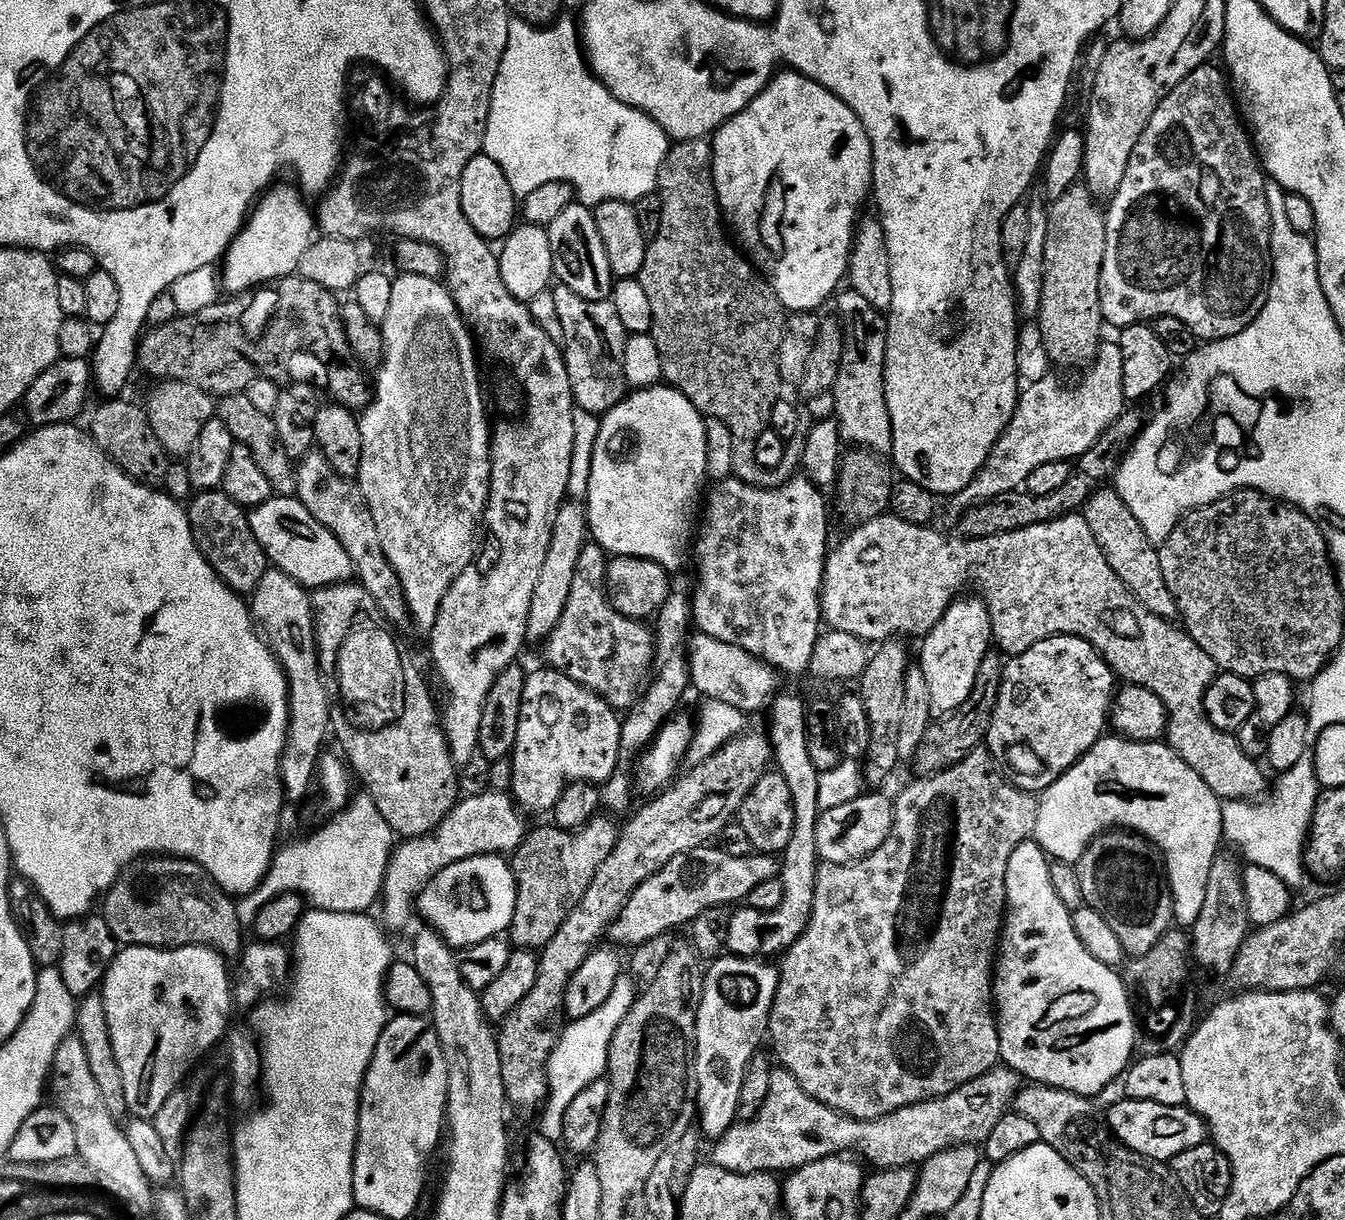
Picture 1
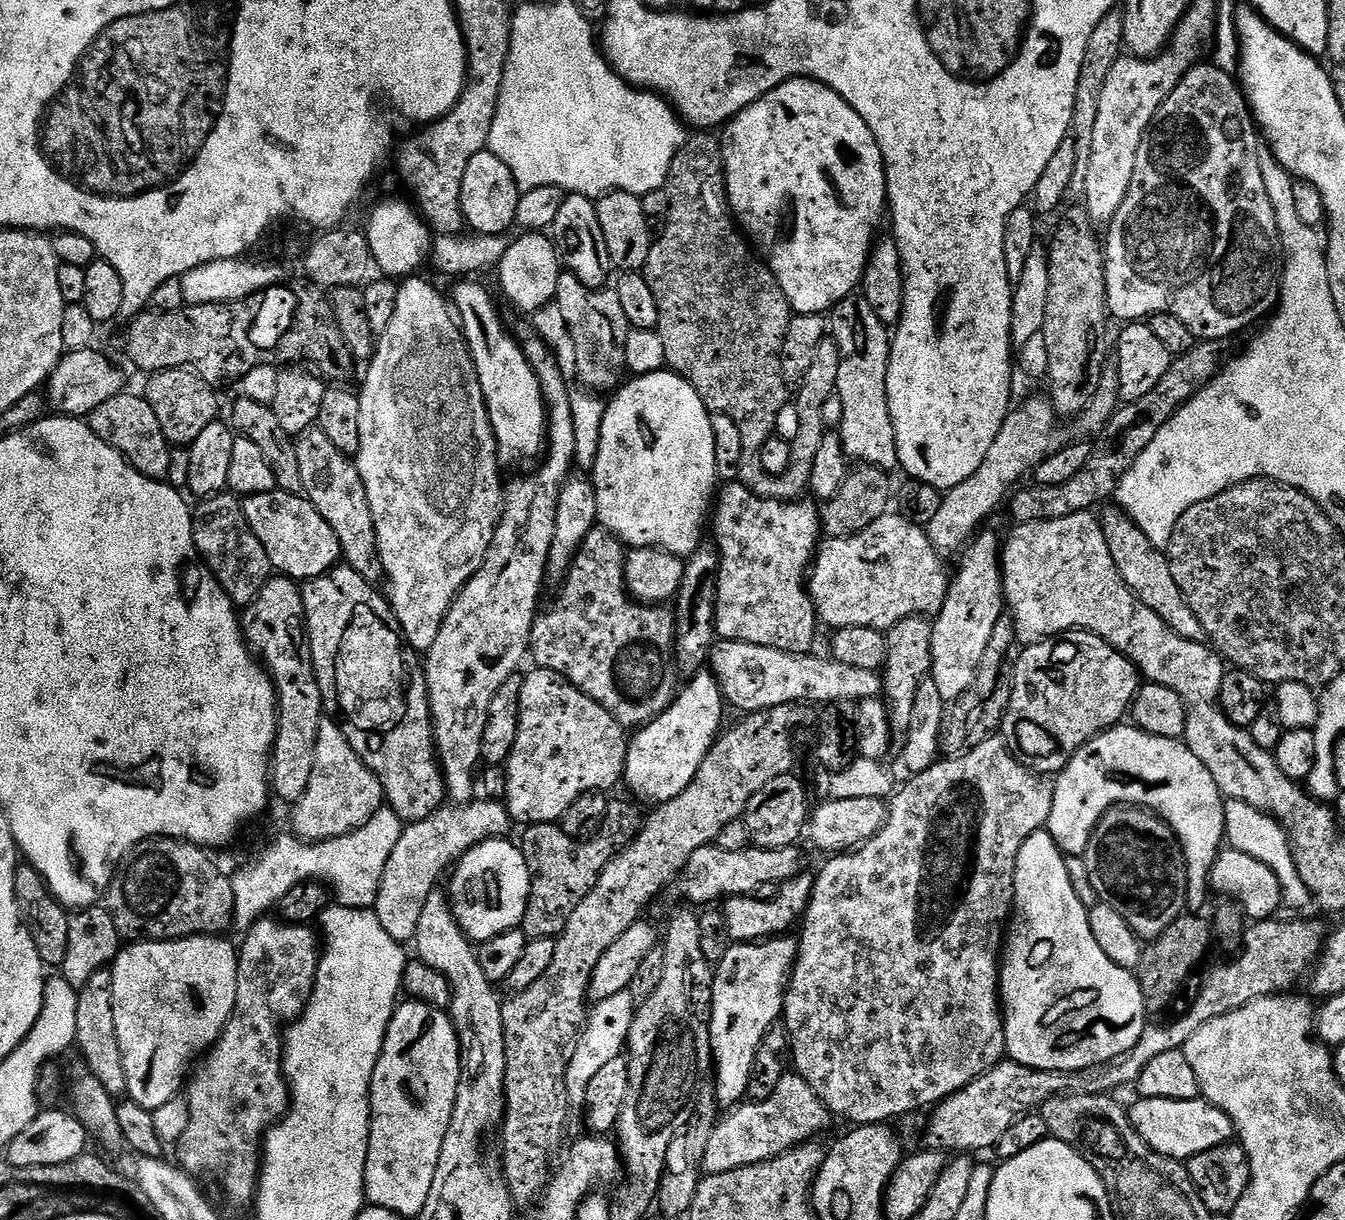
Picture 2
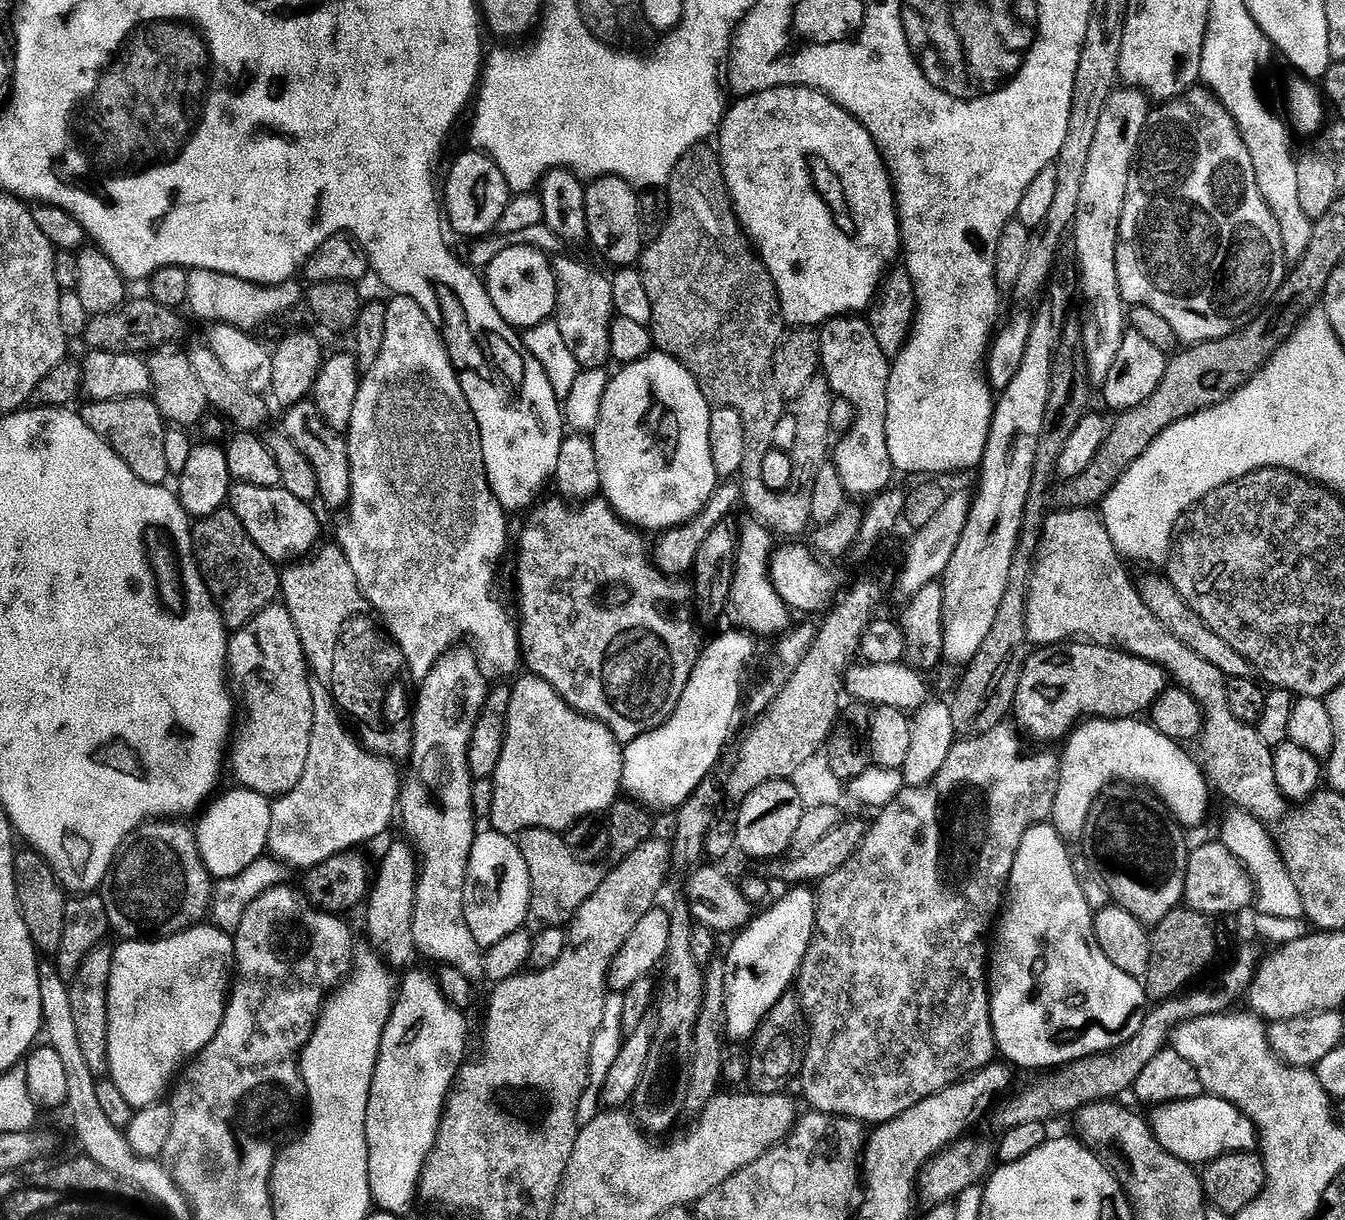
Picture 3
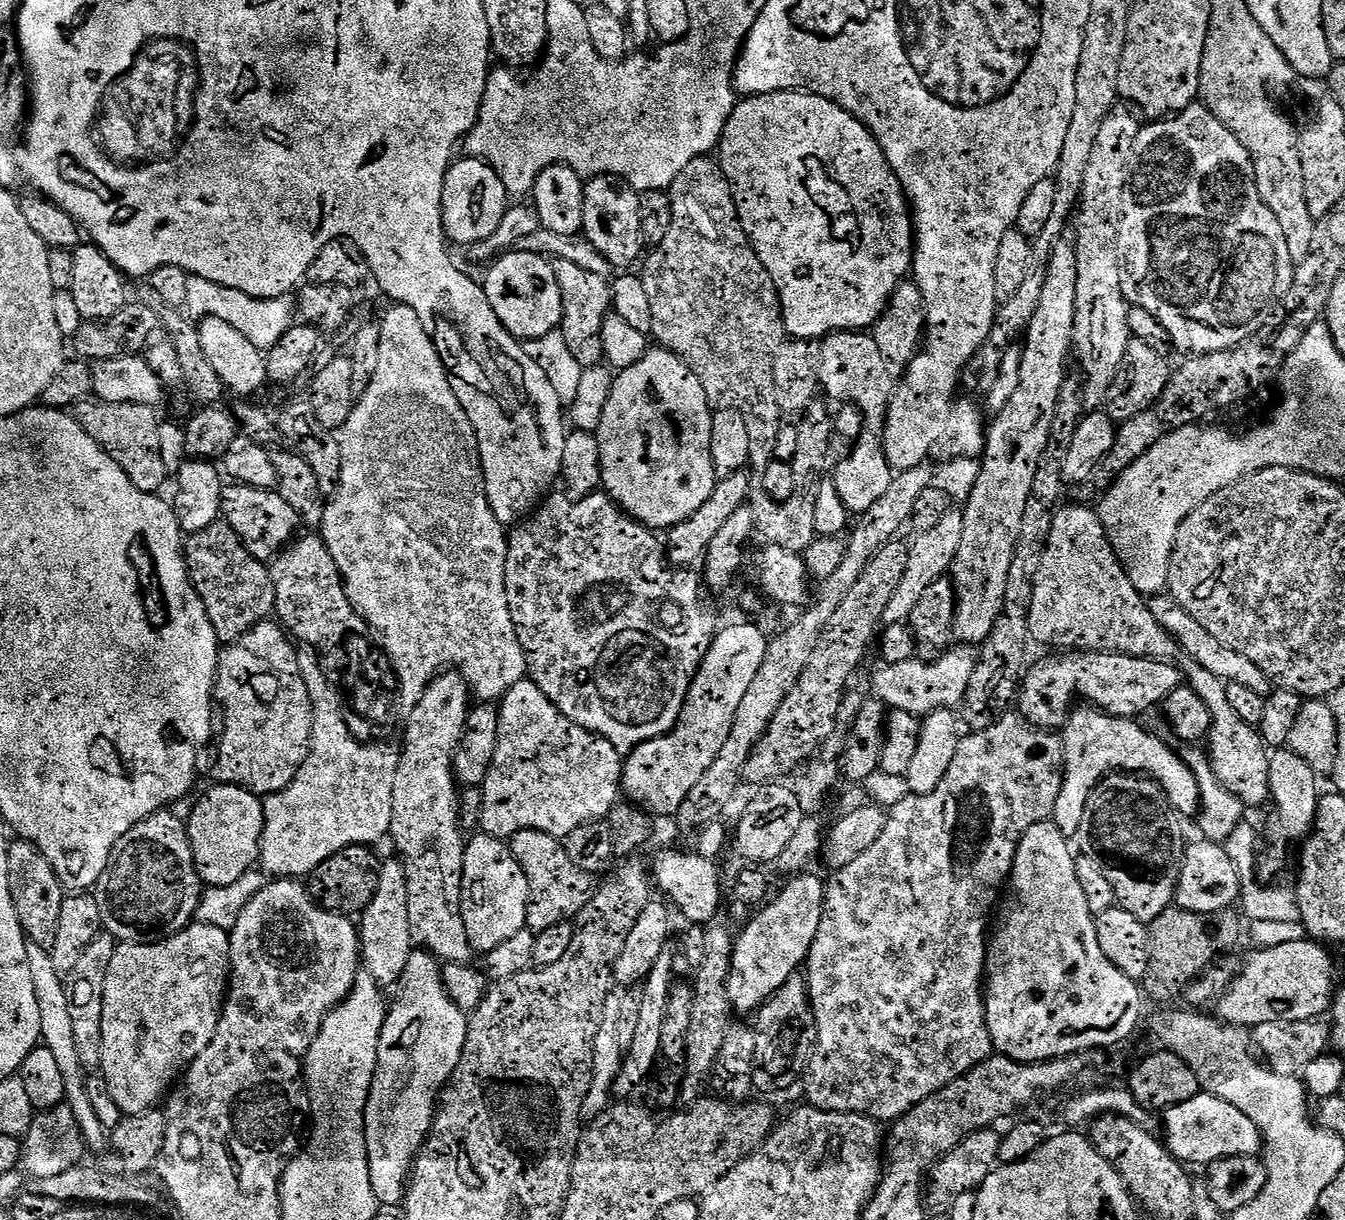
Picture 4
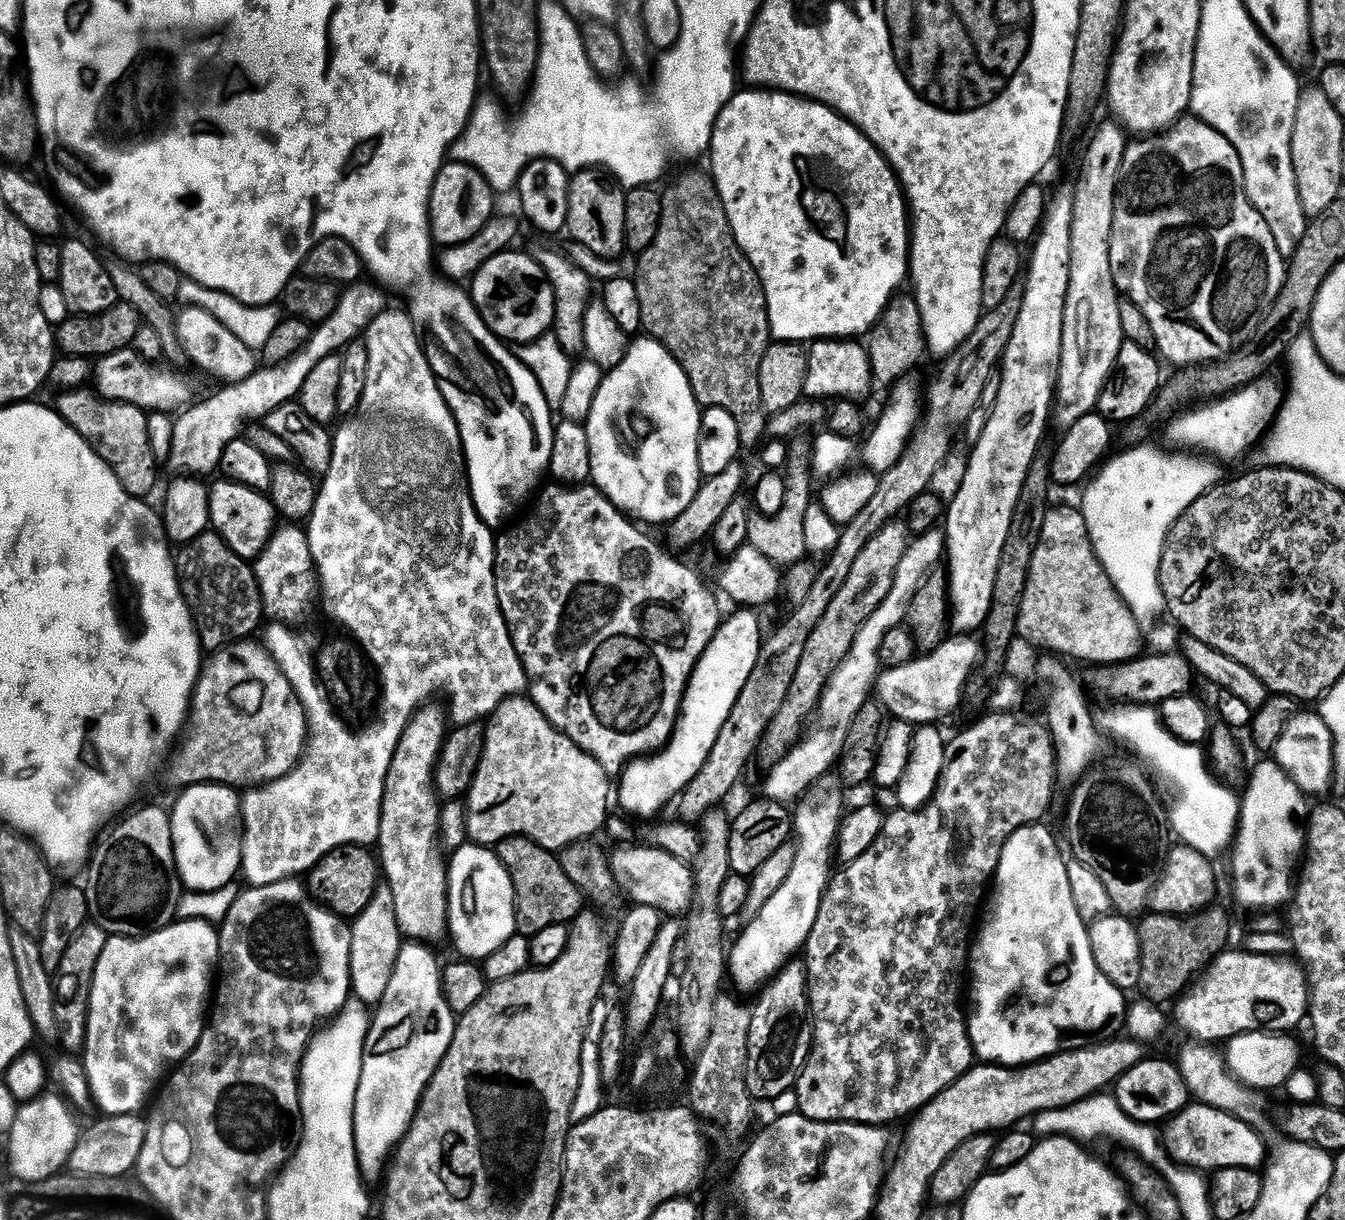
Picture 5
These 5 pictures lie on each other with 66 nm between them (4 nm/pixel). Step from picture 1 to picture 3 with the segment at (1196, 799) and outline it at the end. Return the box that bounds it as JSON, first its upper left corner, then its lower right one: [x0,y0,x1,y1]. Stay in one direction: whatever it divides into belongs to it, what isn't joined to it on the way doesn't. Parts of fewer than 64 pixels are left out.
[1052,718,1210,838]

